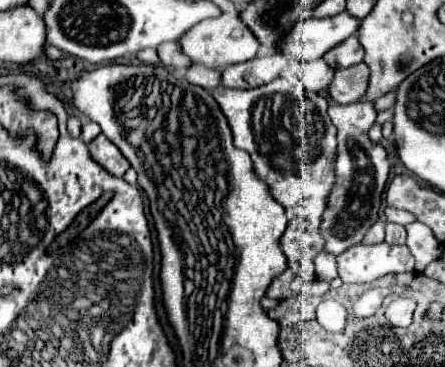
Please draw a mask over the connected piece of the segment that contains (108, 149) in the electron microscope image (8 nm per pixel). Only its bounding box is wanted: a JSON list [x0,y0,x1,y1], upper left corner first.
[89,133,131,177]

